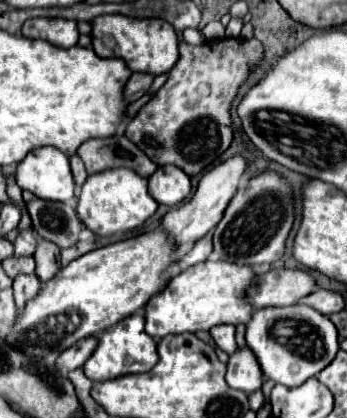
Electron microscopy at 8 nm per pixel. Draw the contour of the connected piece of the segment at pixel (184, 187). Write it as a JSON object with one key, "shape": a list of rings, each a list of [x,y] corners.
{"shape":[[[158,168],[154,172],[154,176],[148,178],[148,190],[150,196],[158,202],[158,204],[166,204],[166,206],[176,206],[180,202],[184,202],[184,198],[190,194],[192,184],[190,178],[178,170],[178,168]]]}

